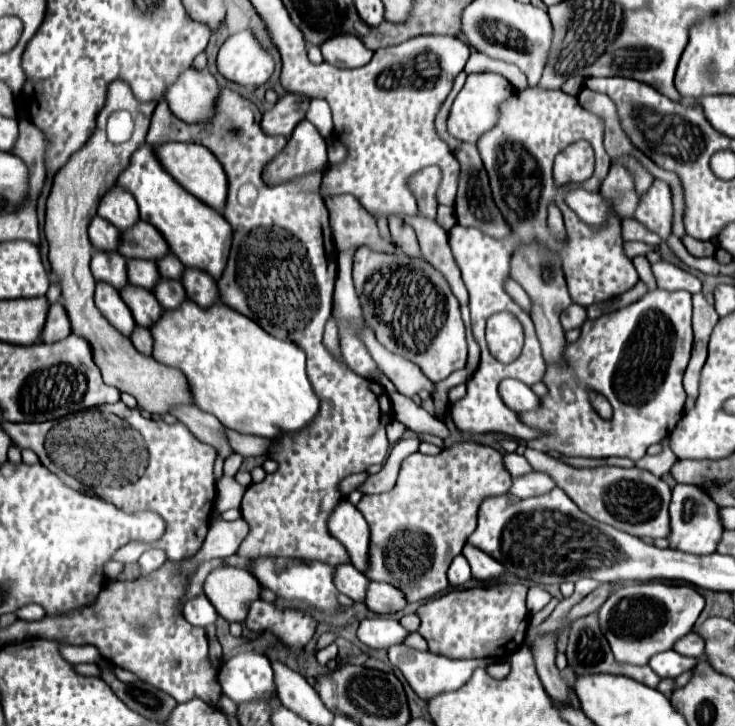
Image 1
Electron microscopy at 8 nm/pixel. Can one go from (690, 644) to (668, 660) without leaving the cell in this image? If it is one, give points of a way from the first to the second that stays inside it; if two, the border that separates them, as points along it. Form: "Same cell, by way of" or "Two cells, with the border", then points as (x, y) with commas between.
Two cells, with the border (673, 649), (677, 651), (677, 653), (685, 655), (685, 657), (699, 658), (704, 654)

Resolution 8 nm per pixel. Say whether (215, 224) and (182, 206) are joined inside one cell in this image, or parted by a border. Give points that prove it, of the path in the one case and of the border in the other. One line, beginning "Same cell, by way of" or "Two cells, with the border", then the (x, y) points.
Same cell, by way of (214, 223)

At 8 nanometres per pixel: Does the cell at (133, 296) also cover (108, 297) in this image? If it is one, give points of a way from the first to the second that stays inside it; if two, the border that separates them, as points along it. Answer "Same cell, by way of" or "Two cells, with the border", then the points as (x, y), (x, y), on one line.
Two cells, with the border (119, 290), (125, 305), (131, 310), (136, 324)

